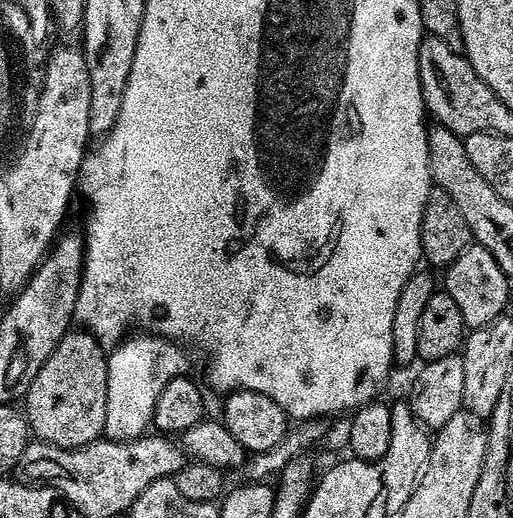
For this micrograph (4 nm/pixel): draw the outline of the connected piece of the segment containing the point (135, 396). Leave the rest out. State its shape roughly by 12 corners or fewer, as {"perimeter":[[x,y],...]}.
{"perimeter":[[137,333],[109,355],[105,435],[117,411],[153,423],[163,389],[188,376],[182,344]]}

